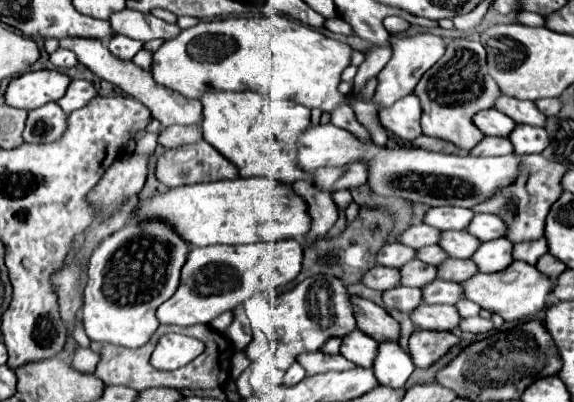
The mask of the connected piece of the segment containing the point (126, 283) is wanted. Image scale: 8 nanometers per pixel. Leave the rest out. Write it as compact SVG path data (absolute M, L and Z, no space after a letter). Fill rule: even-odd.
M164 220L132 222L120 228L118 232L110 234L108 238L104 238L90 256L88 282L84 288L82 322L86 320L88 338L98 340L98 342L122 344L126 348L144 346L160 326L156 318L158 306L166 302L178 288L180 270L186 264L188 252L190 252L190 244L184 238L180 238L180 234Z

